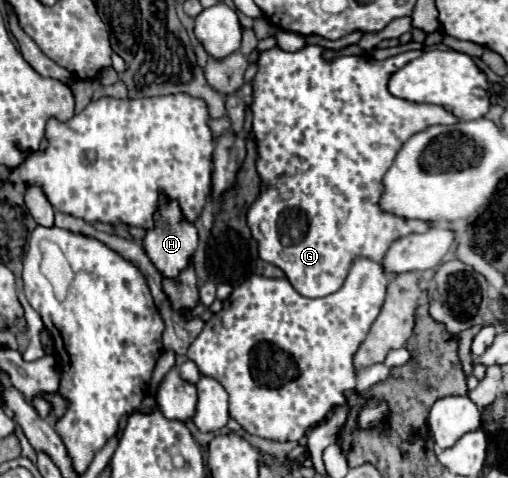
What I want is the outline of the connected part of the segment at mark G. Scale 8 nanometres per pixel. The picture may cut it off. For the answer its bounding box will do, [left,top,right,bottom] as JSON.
[248,44,458,298]

